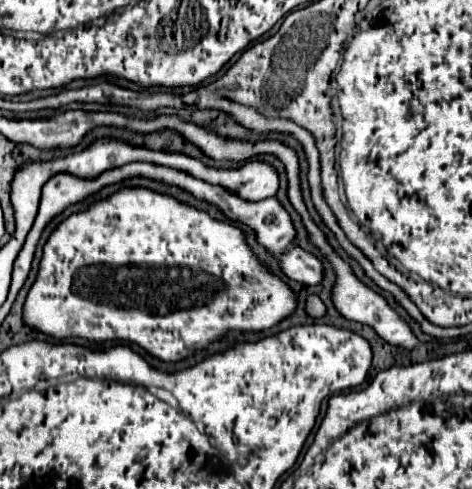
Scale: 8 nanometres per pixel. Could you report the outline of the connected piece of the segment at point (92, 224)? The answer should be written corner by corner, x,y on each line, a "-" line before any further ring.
133,186
133,188
121,188
107,198
93,202
83,212
71,214
65,222
61,222
51,232
51,236
49,236
45,248
43,248
43,258
41,258
41,264
39,264
37,278
35,278
35,282
33,282
33,286
27,294
25,306
23,306
23,322
29,328
43,332
43,334
47,334
55,340
83,338
83,340
97,342
97,344
109,342
109,340
133,342
133,344
141,346
149,356
153,356
161,362
181,362
189,356
195,356
199,350
207,350
209,344
221,342
229,332
237,332
237,334
265,332
265,330
273,328
275,324
279,324
281,320
285,320
287,316
291,316
295,312
297,304
299,304
297,294
279,276
271,274
271,270
265,266
265,262
249,248
245,234
236,226
213,218
207,210
183,204
175,196
159,194
159,192
155,192
151,188
143,188
143,186

